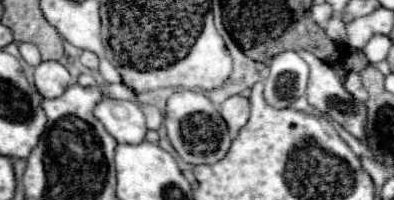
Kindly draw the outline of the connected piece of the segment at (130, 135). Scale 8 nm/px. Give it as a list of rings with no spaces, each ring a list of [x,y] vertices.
[[[104,96],[102,102],[94,108],[94,116],[120,144],[144,142],[148,128],[146,128],[144,112],[138,104],[130,100],[114,100]]]

